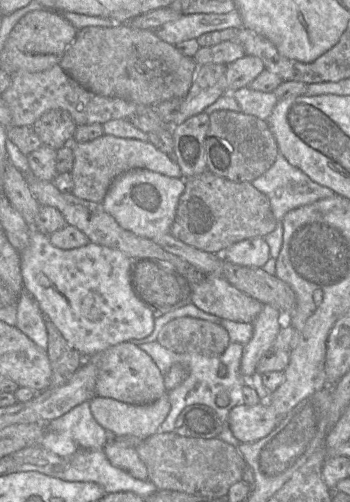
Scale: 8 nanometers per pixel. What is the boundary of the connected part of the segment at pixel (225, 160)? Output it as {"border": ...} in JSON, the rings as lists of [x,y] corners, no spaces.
{"border":[[[217,110],[209,116],[205,138],[207,170],[233,182],[252,182],[275,163],[279,147],[265,120],[231,110]]]}

